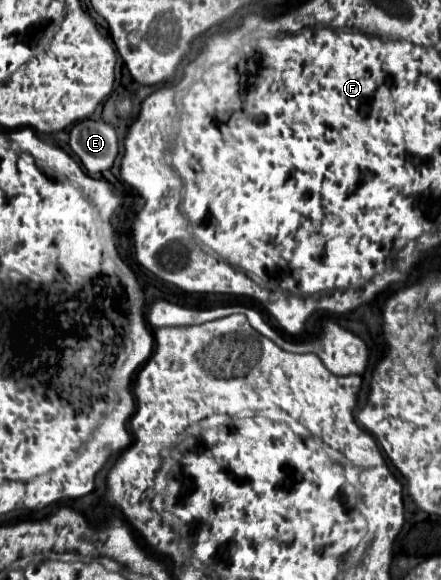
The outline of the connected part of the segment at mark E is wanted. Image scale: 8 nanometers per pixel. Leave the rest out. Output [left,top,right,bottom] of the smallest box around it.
[70,120,118,174]

